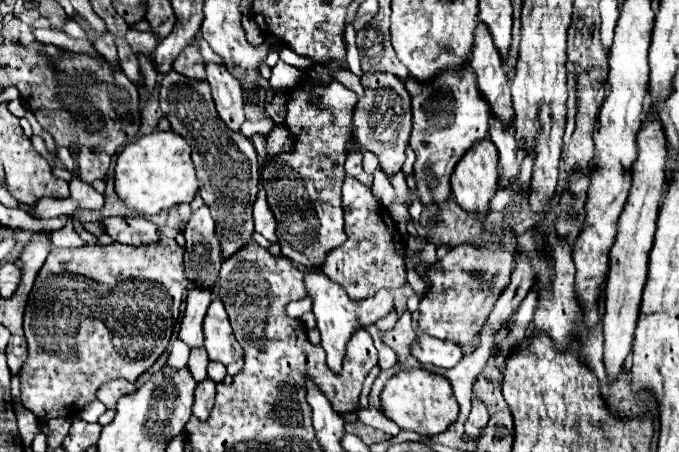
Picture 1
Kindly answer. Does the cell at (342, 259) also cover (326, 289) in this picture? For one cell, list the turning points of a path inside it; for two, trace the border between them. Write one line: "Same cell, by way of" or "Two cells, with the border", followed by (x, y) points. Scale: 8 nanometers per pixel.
Two cells, with the border (321, 270), (332, 282), (342, 287), (343, 291), (350, 297), (350, 300), (353, 301), (373, 298), (383, 289), (390, 291)

